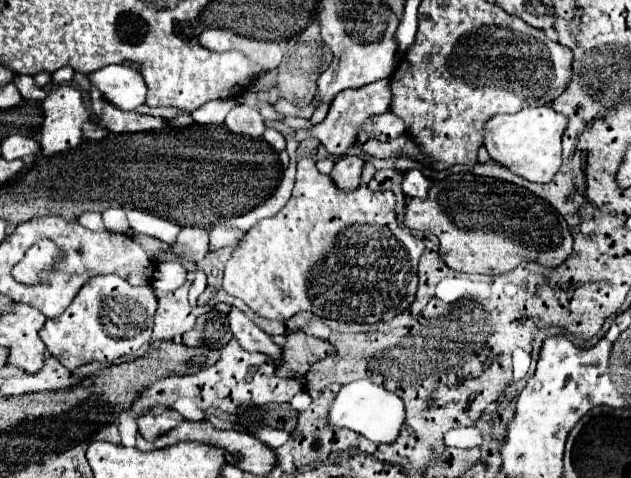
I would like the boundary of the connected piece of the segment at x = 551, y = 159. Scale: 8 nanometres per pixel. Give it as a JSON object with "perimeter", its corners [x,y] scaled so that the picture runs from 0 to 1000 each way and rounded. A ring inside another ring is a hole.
{"perimeter":[[[829,226],[816,238],[784,238],[765,264],[769,310],[775,326],[807,351],[813,364],[829,368],[842,381],[873,381],[892,343],[889,326],[889,285],[899,264],[892,238],[883,238],[876,226]]]}

